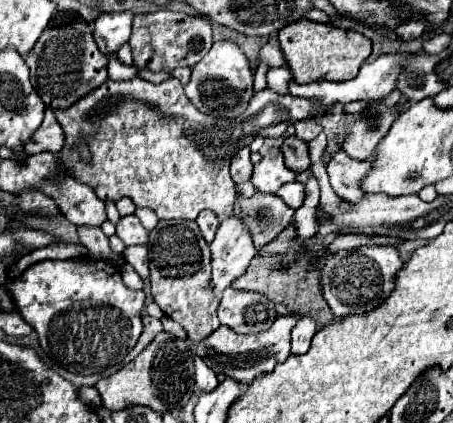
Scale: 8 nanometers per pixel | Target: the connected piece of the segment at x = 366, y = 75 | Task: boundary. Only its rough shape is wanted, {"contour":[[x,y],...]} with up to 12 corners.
{"contour":[[385,54],[345,82],[289,80],[289,94],[315,114],[395,90],[407,54]]}

